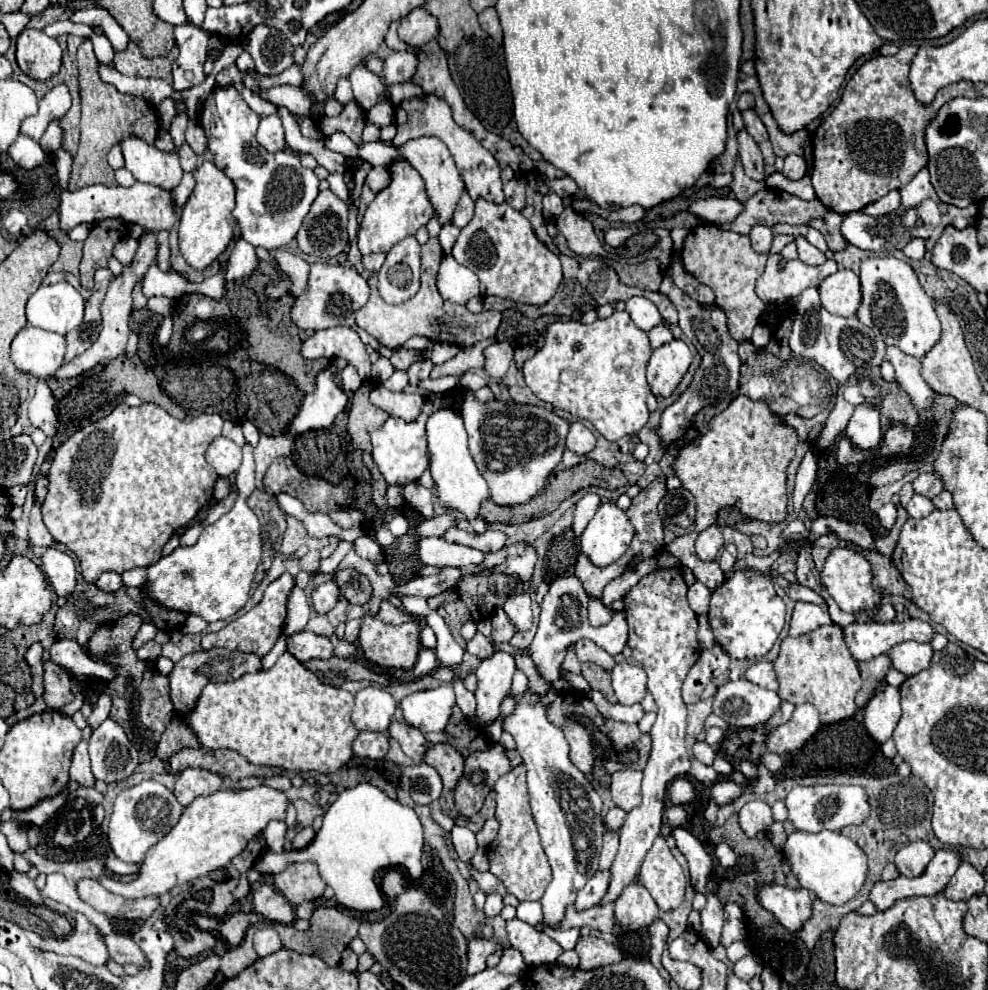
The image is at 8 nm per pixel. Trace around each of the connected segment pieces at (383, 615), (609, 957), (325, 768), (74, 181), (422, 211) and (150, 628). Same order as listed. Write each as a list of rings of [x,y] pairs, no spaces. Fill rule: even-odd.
[[[382,600],[380,608],[378,608],[378,612],[376,612],[376,618],[378,618],[378,620],[382,620],[384,624],[416,622],[420,630],[426,626],[426,618],[424,618],[424,616],[412,616],[412,614],[406,614],[406,612],[402,612],[400,608],[396,608],[394,604],[390,604],[388,600]]]
[[[578,940],[576,952],[580,956],[580,970],[596,970],[622,960],[622,952],[604,940]]]
[[[284,652],[270,670],[244,674],[232,682],[210,682],[204,686],[196,706],[184,714],[182,720],[196,734],[204,750],[236,750],[248,762],[260,766],[278,766],[296,772],[336,772],[352,758],[352,742],[358,736],[358,730],[350,720],[352,706],[354,696],[350,692],[322,684],[300,660],[290,652]]]
[[[84,40],[78,48],[78,80],[80,80],[80,98],[82,98],[82,120],[80,120],[80,146],[74,156],[74,166],[70,172],[68,190],[80,190],[94,184],[117,186],[115,171],[108,166],[106,154],[116,142],[128,138],[128,134],[136,134],[138,138],[154,144],[158,134],[158,118],[152,106],[144,98],[136,98],[132,94],[120,94],[112,84],[106,84],[98,76],[98,60],[92,50],[92,42]]]
[[[406,160],[392,162],[388,170],[390,170],[390,184],[376,194],[358,230],[358,248],[362,254],[390,252],[394,244],[398,244],[406,236],[414,236],[416,230],[420,226],[426,226],[430,218],[438,218],[432,202],[426,196],[422,176]]]
[[[144,622],[144,624],[140,626],[140,630],[136,632],[136,638],[134,638],[134,642],[132,642],[132,648],[134,648],[134,650],[138,650],[138,648],[140,648],[144,642],[148,642],[148,640],[154,640],[156,632],[158,632],[158,628],[156,628],[154,624],[150,624],[150,622]]]

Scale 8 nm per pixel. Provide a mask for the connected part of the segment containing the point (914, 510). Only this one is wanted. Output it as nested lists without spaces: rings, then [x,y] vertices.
[[[914,494],[912,500],[906,504],[906,512],[908,512],[908,516],[910,516],[910,518],[916,518],[916,520],[926,518],[932,510],[934,510],[932,502],[930,502],[928,498],[920,496],[920,494]]]

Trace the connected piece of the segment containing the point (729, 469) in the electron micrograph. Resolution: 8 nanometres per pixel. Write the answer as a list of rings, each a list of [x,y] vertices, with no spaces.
[[[740,394],[722,414],[718,414],[710,422],[710,430],[706,434],[678,452],[674,470],[682,480],[682,486],[696,498],[698,514],[695,518],[695,530],[676,538],[670,546],[666,546],[666,552],[680,558],[680,562],[688,566],[694,572],[696,580],[702,582],[708,590],[716,590],[716,586],[724,582],[724,574],[720,566],[710,566],[708,562],[700,562],[694,556],[698,534],[710,524],[716,524],[718,510],[722,510],[724,506],[736,506],[750,520],[784,520],[788,514],[786,468],[794,458],[796,442],[796,430],[786,426],[782,418],[774,416],[764,402],[754,402],[748,396]]]

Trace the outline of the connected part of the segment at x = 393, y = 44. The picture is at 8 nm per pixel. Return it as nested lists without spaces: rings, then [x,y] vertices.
[[[394,22],[394,24],[390,26],[390,32],[386,34],[386,44],[388,44],[392,50],[408,50],[408,52],[416,52],[416,50],[410,48],[408,44],[400,42],[400,38],[398,38],[398,34],[396,34],[396,28],[398,28],[398,22]]]

